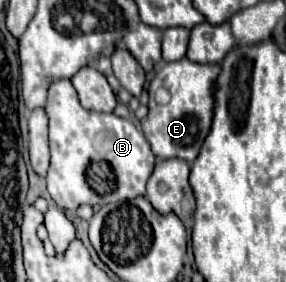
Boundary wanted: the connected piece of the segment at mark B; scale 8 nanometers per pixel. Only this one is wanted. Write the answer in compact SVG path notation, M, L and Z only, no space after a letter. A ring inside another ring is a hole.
M69 79L51 85L45 109L49 115L51 147L47 191L59 209L75 211L83 203L107 205L145 195L145 183L157 157L145 135L129 119L83 109Z

